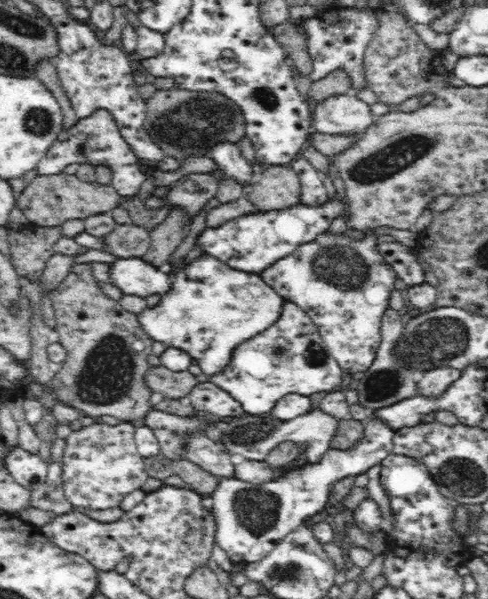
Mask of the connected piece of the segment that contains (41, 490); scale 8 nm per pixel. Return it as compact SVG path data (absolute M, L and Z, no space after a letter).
M55 438L50 448L52 462L48 464L47 479L31 491L31 505L41 511L63 515L73 510L73 504L67 499L62 489L62 457L65 440Z

